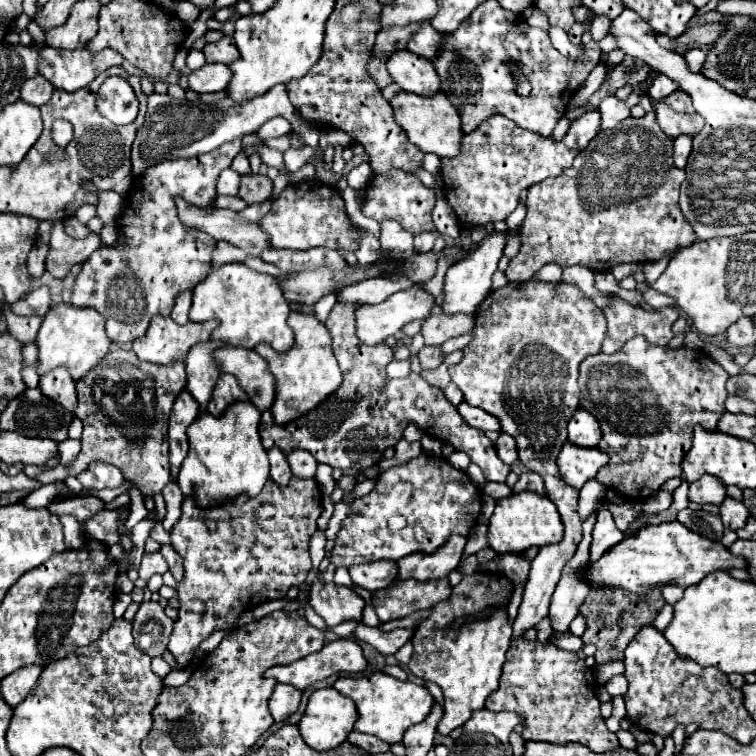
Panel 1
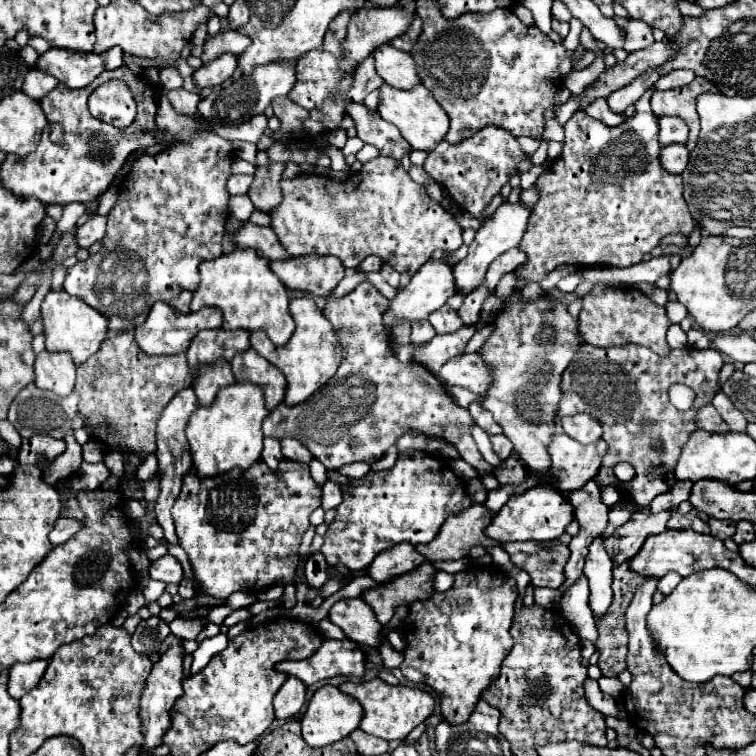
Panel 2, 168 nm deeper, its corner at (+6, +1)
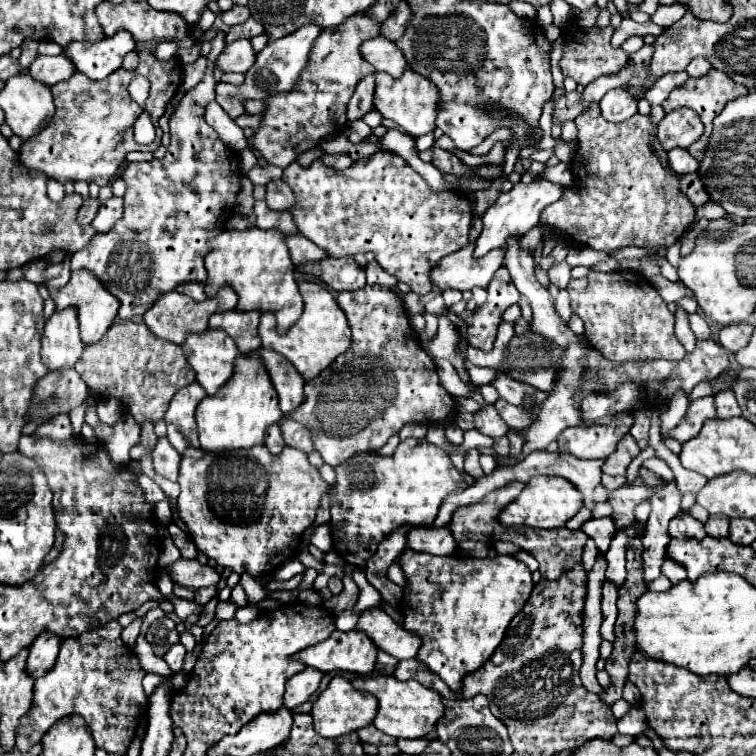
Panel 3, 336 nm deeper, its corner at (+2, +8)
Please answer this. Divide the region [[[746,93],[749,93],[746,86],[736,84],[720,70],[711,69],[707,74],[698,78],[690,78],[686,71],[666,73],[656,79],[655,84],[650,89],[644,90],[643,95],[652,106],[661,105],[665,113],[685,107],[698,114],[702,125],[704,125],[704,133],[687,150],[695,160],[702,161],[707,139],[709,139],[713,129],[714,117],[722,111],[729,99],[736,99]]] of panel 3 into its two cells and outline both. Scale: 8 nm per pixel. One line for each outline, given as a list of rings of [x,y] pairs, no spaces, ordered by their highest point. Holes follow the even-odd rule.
[[[711,69],[707,74],[703,74],[698,78],[688,78],[686,82],[682,83],[682,86],[674,87],[674,90],[670,92],[670,95],[666,97],[664,103],[661,103],[664,112],[671,112],[681,107],[690,108],[698,114],[702,125],[704,125],[704,133],[696,142],[688,147],[688,152],[695,160],[702,161],[705,146],[707,145],[707,139],[711,135],[713,129],[714,117],[722,111],[726,102],[729,102],[729,99],[736,99],[740,96],[749,93],[746,86],[741,86],[741,84],[736,84],[733,80],[730,79],[727,74],[724,74],[720,70]]]
[[[686,71],[666,73],[656,79],[650,89],[644,90],[643,95],[652,106],[661,105],[674,87],[682,86],[688,78]]]

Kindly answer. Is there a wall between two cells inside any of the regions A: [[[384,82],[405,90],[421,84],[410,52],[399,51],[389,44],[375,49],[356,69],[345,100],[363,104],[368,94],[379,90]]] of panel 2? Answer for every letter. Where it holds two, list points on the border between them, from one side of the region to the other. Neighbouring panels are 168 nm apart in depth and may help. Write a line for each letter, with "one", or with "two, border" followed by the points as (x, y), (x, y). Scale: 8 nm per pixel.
A: two, border (371, 54), (375, 72), (385, 81)

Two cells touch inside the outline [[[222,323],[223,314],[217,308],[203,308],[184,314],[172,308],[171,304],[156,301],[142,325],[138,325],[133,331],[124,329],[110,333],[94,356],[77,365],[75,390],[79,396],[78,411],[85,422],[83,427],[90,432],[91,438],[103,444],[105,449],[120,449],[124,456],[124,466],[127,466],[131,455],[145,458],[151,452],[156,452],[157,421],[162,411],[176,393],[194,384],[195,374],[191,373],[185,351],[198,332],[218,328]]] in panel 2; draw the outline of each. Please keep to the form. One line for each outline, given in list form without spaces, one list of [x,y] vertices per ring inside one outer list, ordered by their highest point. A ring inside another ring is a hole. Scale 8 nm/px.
[[[156,301],[150,308],[146,321],[135,327],[133,331],[135,341],[143,353],[151,356],[170,356],[185,353],[198,332],[218,328],[222,326],[222,323],[223,314],[217,308],[203,308],[197,312],[184,314],[172,308],[171,304]]]
[[[132,329],[110,333],[94,356],[77,365],[75,390],[79,396],[79,415],[82,415],[85,422],[83,427],[90,432],[91,438],[103,444],[105,449],[120,449],[124,456],[124,466],[127,466],[131,455],[145,458],[151,452],[156,452],[157,421],[162,411],[176,393],[192,387],[194,380],[195,374],[191,373],[186,352],[170,356],[151,356],[139,349]]]

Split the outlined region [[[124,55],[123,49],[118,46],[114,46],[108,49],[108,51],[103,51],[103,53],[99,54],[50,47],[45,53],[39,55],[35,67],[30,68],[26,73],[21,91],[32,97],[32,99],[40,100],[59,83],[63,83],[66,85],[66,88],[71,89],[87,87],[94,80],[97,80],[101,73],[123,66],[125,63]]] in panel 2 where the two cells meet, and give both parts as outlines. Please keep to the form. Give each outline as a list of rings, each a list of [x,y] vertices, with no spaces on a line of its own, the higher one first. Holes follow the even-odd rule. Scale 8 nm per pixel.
[[[118,46],[99,54],[50,47],[39,55],[35,67],[56,77],[66,88],[81,89],[97,80],[101,73],[123,66],[124,55],[123,49]]]
[[[32,67],[24,77],[21,91],[32,97],[32,99],[40,100],[49,91],[52,91],[56,85],[59,85],[56,77],[50,76],[50,73],[46,73],[38,67]]]

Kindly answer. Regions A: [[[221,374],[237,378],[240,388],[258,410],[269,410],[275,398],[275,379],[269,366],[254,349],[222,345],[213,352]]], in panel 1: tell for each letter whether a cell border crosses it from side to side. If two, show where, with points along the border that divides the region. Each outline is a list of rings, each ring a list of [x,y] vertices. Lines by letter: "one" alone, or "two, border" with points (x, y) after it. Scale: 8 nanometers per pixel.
A: one

